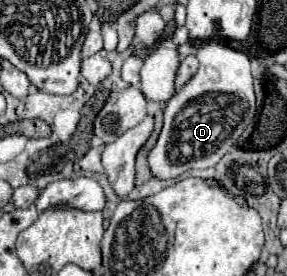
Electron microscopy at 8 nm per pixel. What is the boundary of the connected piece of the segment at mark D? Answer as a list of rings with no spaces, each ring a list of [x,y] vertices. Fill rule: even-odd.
[[[211,40],[197,50],[197,58],[197,74],[165,106],[165,124],[149,154],[149,166],[157,178],[177,178],[187,170],[215,166],[257,116],[247,54]]]

